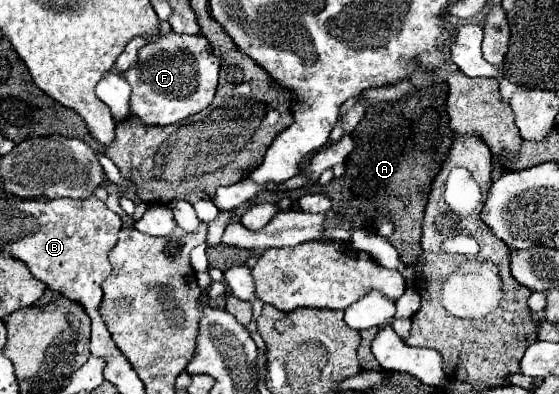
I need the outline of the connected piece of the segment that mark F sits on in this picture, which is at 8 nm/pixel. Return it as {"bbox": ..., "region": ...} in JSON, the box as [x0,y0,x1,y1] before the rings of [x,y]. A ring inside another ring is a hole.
{"bbox":[125,34,221,124],"region":[[[167,34],[153,36],[153,40],[139,50],[137,66],[125,72],[131,84],[131,114],[141,118],[143,124],[173,124],[191,114],[201,112],[213,102],[221,60],[209,50],[203,36]]]}

